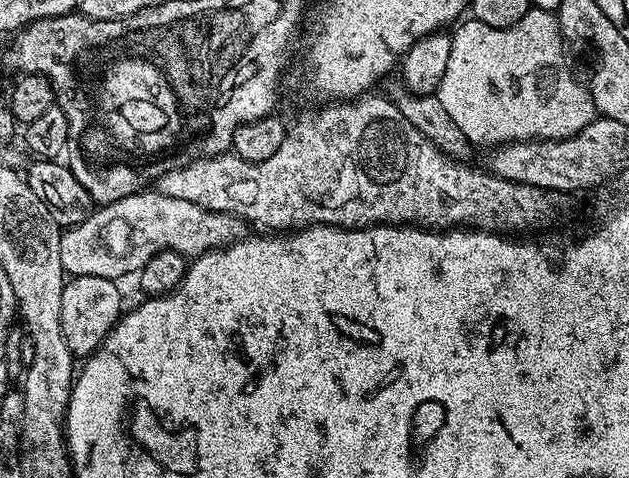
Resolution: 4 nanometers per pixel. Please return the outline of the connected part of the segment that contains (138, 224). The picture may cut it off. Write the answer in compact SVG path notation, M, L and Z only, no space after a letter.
M141 189L134 195L127 195L113 203L97 206L88 218L83 219L75 227L67 228L60 237L59 257L65 274L69 276L89 275L120 281L123 280L123 275L135 276L139 273L146 265L146 261L154 257L154 253L177 251L179 255L185 257L204 255L208 251L218 251L245 238L249 234L248 230L249 224L237 215L202 209L202 205L194 205L190 201L182 201L176 197L166 197L158 189Z

